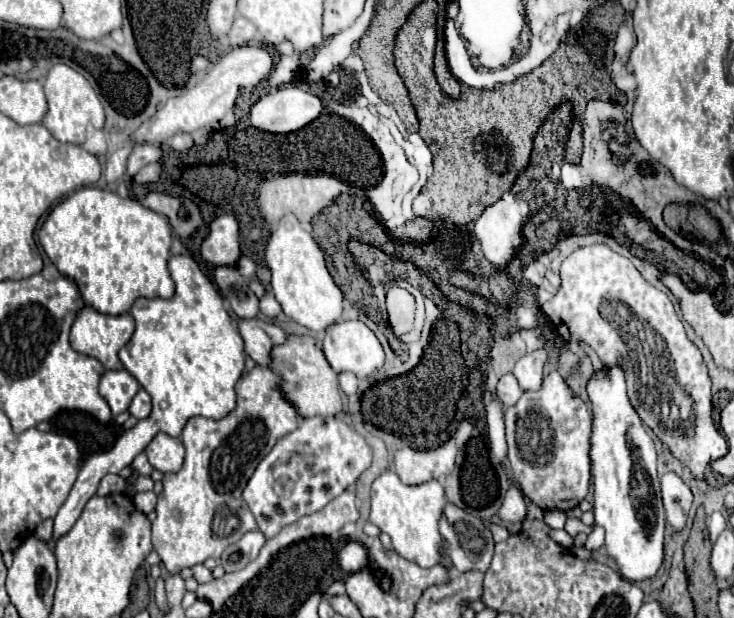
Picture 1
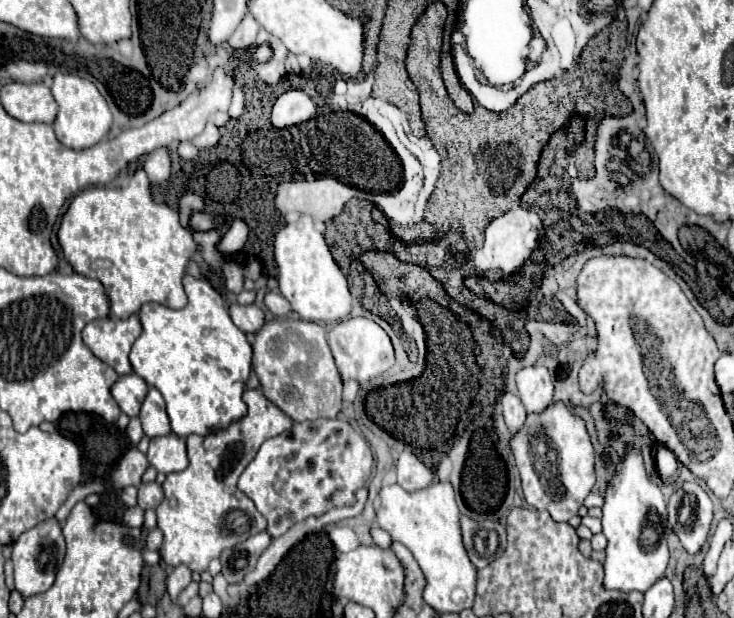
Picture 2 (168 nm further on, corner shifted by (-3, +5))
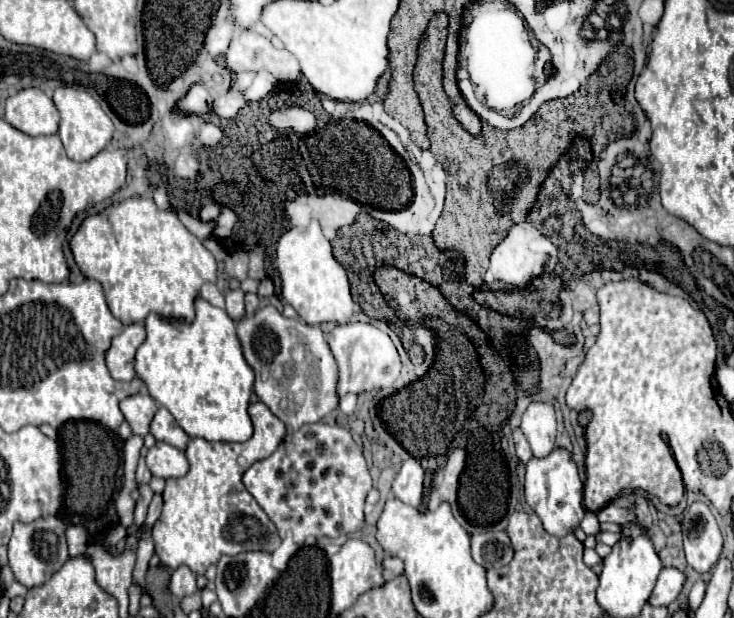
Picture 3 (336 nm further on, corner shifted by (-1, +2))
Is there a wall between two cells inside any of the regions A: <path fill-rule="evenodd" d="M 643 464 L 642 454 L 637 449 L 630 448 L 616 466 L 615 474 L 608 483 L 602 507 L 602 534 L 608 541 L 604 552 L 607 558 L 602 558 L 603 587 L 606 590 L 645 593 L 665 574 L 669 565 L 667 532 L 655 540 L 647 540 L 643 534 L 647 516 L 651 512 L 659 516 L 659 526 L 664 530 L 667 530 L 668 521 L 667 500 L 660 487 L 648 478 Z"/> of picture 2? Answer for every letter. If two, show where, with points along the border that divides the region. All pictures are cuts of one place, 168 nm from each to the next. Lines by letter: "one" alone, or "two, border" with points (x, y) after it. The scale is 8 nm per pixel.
A: one

